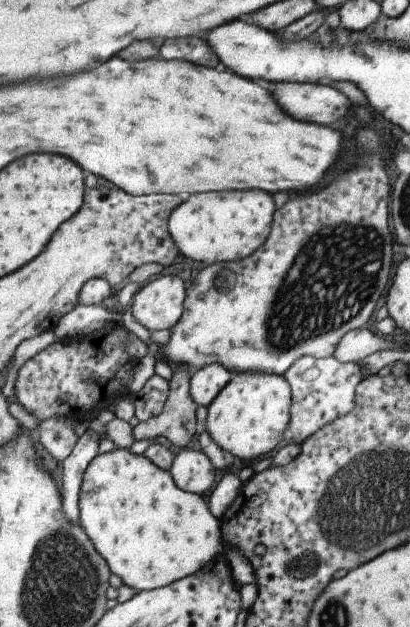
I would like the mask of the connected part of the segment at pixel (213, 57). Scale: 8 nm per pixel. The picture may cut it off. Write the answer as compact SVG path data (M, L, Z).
M201 38L167 40L161 48L161 56L167 58L167 60L175 60L175 58L177 60L189 60L189 62L195 62L195 64L211 66L211 68L219 66L219 56Z

